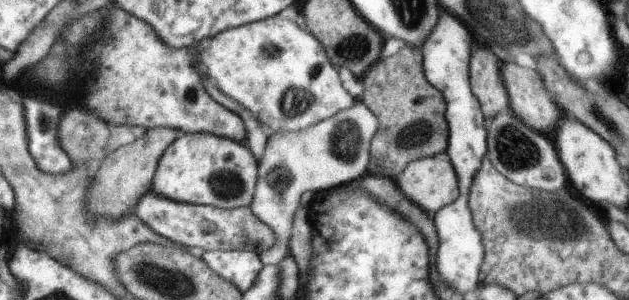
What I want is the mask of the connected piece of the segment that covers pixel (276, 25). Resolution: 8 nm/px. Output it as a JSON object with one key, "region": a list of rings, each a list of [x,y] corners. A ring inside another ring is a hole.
{"region":[[[274,16],[220,32],[210,38],[200,60],[220,91],[252,112],[269,132],[306,130],[352,106],[318,40],[288,18]]]}

